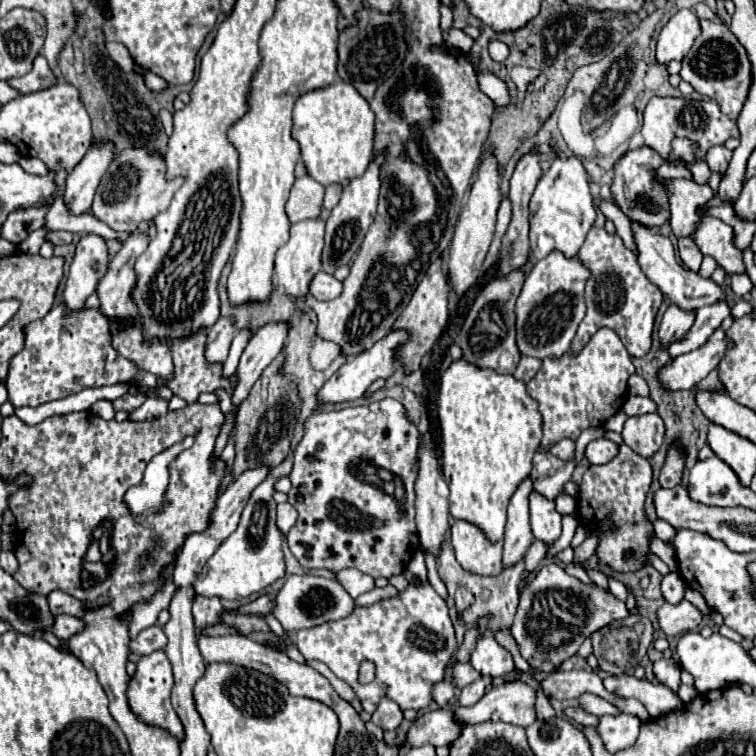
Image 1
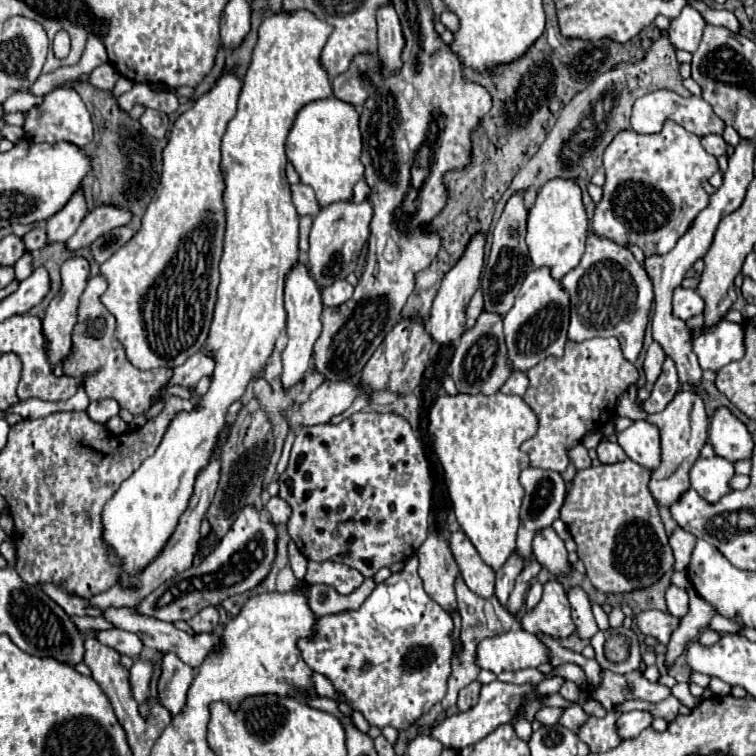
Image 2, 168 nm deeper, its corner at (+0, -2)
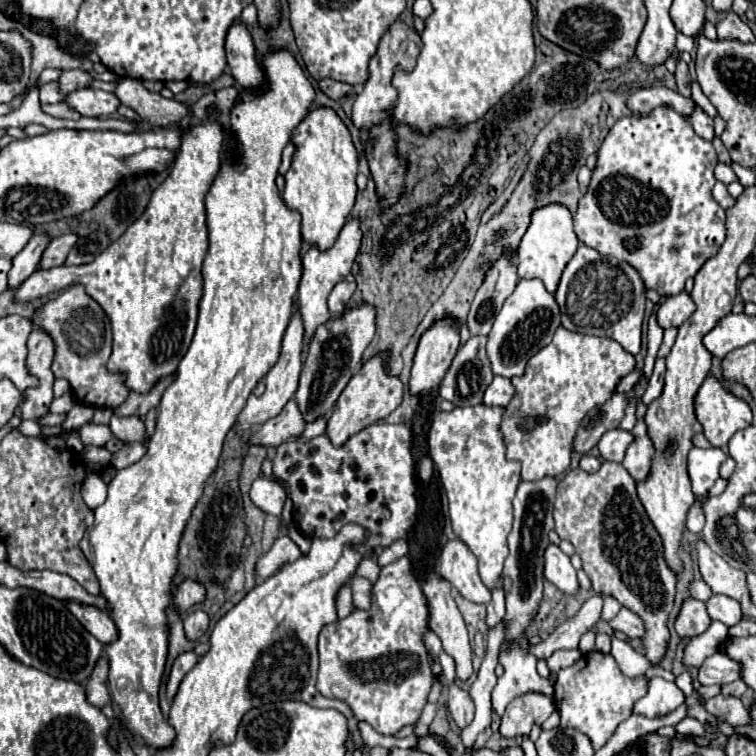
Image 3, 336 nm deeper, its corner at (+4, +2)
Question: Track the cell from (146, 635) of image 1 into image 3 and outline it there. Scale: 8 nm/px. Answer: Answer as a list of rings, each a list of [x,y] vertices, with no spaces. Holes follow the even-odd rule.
[[[64,601],[66,607],[72,611],[72,615],[102,643],[108,645],[112,641],[116,641],[116,625],[112,623],[110,615],[106,611],[102,611],[100,607],[92,607],[92,605],[82,605],[82,603],[72,603],[72,601]]]

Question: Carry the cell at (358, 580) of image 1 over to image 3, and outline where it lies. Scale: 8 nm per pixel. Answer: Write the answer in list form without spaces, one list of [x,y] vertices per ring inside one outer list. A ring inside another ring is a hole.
[[[344,585],[344,587],[340,589],[340,595],[338,595],[338,599],[336,599],[336,607],[338,607],[338,619],[344,619],[344,617],[348,617],[348,615],[354,611],[350,585]]]

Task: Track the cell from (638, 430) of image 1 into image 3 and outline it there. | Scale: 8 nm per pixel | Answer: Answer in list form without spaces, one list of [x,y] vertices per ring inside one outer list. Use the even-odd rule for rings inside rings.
[[[642,419],[636,421],[632,433],[636,433],[636,441],[628,447],[622,465],[626,467],[626,471],[630,473],[630,477],[634,481],[642,481],[642,479],[648,477],[654,447],[652,447],[652,443],[650,443],[650,439],[646,435],[646,425],[644,425]]]

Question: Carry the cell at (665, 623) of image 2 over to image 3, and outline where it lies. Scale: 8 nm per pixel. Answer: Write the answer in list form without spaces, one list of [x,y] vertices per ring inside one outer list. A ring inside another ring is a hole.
[[[622,607],[619,613],[610,621],[610,627],[614,631],[626,633],[629,638],[640,638],[644,633],[642,619],[626,607]]]

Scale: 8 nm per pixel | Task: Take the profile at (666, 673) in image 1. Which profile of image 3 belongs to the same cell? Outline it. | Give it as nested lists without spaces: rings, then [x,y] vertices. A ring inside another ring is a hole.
[[[712,595],[708,601],[708,615],[714,621],[722,621],[726,627],[736,625],[742,619],[740,605],[726,595]]]

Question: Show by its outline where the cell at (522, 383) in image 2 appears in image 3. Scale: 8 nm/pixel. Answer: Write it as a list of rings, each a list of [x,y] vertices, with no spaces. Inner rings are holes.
[[[494,377],[494,381],[488,385],[482,403],[488,407],[506,407],[514,395],[514,387],[504,377]]]

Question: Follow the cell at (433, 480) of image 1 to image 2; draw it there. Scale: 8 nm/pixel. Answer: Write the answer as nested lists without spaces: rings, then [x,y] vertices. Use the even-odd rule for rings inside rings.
[[[432,529],[416,555],[420,559],[418,573],[424,581],[426,593],[446,611],[452,611],[456,607],[454,579],[458,575],[458,567],[448,541],[438,529]]]

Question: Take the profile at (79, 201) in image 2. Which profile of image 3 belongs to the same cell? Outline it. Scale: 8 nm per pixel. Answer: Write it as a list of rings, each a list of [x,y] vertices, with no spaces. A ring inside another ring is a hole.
[[[34,235],[28,241],[28,245],[12,259],[12,267],[8,271],[8,289],[16,291],[20,283],[24,283],[24,279],[28,279],[28,275],[36,271],[46,245],[48,245],[46,235]]]

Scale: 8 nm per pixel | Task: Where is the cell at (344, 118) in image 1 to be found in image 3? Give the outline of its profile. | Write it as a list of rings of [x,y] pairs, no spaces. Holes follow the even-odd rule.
[[[332,109],[312,111],[296,129],[294,139],[298,151],[292,167],[284,175],[284,201],[290,209],[302,215],[302,237],[318,251],[326,251],[338,239],[356,197],[358,157],[352,145],[350,131]]]

